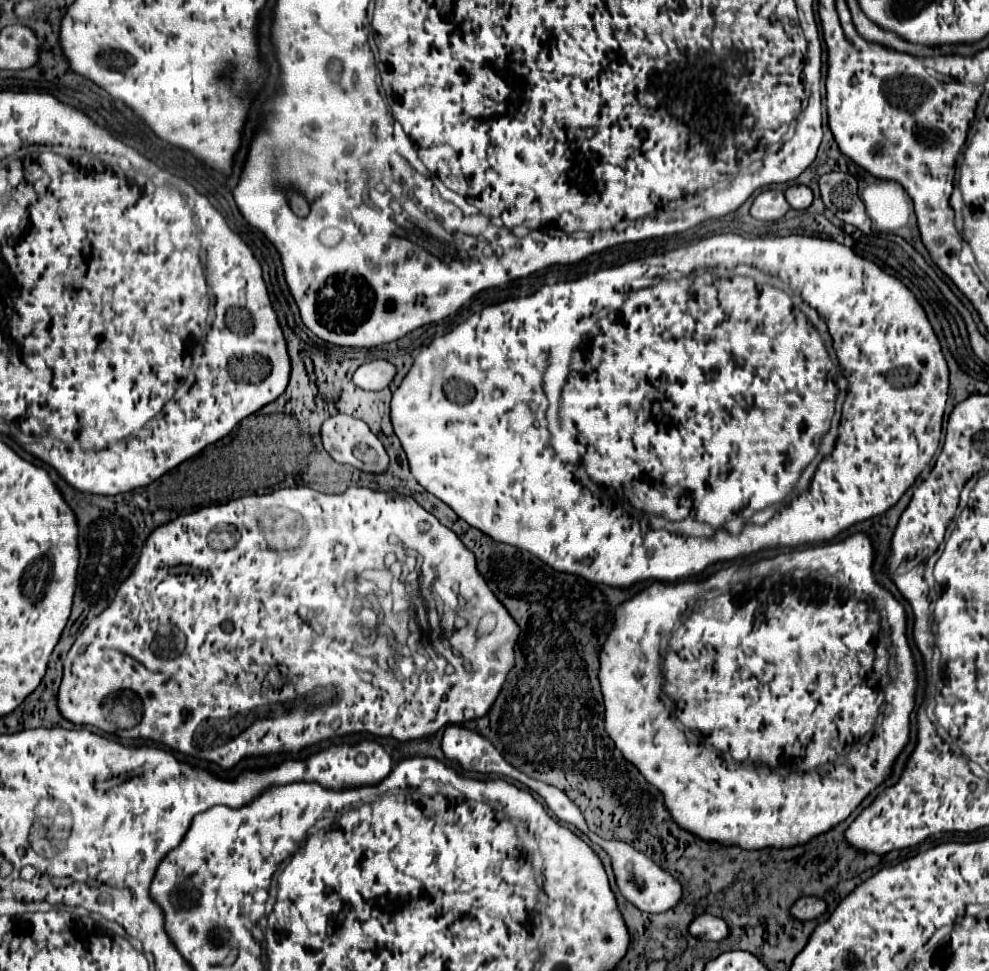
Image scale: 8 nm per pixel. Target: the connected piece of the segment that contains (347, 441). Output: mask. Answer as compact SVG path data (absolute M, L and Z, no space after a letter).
M345 414L331 416L321 428L321 438L323 438L323 446L331 454L331 458L341 464L349 464L349 466L355 466L355 468L359 468L363 472L371 472L371 474L383 474L389 468L389 456L387 456L381 440L369 430L369 426L365 422L361 422L357 418L351 418Z

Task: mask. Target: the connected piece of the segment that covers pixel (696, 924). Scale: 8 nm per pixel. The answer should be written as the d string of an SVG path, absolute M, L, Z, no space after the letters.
M699 916L699 920L691 922L689 932L699 940L725 940L729 936L729 926L725 920L719 920L717 916Z

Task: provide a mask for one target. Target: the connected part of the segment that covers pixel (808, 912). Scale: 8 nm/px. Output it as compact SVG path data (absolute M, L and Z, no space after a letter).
M805 896L805 898L799 898L799 900L795 902L795 908L791 910L791 914L793 914L797 920L811 920L811 918L821 916L825 910L827 910L827 902L825 902L823 898Z

